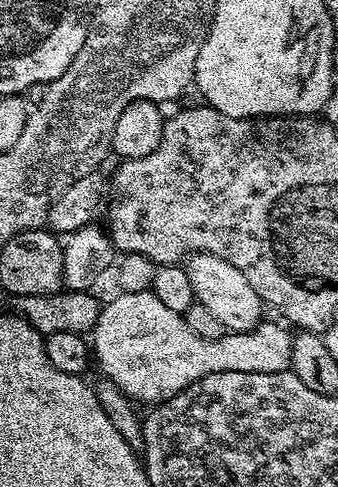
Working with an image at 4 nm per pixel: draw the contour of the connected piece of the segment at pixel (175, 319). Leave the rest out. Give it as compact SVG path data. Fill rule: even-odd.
M151 290L140 293L123 291L115 296L107 307L105 304L99 310L98 320L92 332L92 355L96 360L96 367L103 371L101 374L114 382L135 404L162 403L181 393L200 377L208 377L208 373L280 373L290 367L294 341L291 332L286 332L287 328L281 322L278 324L263 321L250 331L232 331L224 333L218 339L205 339L196 337L196 333L188 329L185 318L172 313L172 309L167 309Z

